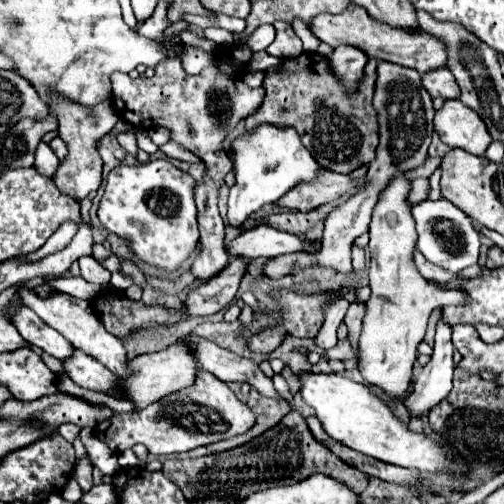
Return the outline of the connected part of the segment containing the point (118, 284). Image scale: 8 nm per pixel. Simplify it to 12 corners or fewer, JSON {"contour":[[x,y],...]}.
{"contour":[[112,272],[112,286],[126,290],[132,286],[132,276]]}

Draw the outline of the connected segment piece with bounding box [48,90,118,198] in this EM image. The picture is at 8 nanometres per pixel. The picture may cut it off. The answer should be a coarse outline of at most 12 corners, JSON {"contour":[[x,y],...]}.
{"contour":[[50,90],[68,156],[52,180],[86,198],[102,184],[96,142],[118,122],[114,104],[94,108]]}

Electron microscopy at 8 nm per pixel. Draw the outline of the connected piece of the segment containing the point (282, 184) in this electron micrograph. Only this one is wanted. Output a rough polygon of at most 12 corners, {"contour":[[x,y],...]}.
{"contour":[[258,126],[232,144],[228,222],[318,176],[294,128]]}

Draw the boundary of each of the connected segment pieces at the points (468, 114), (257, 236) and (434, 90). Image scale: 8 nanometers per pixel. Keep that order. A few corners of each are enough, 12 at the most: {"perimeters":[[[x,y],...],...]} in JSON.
{"perimeters":[[[444,102],[434,128],[444,144],[484,156],[492,142],[482,118]],[[270,226],[246,230],[226,246],[230,256],[274,258],[310,242]],[[448,68],[422,76],[422,86],[432,98],[458,98],[460,88]]]}

